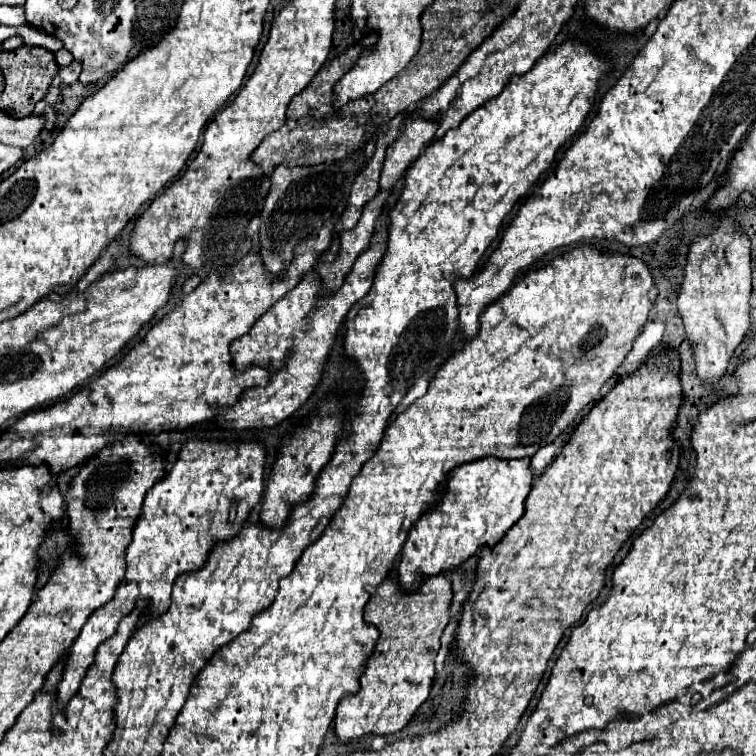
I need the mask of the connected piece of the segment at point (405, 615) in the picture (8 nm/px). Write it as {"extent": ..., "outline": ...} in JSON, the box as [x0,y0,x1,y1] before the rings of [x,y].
{"extent":[335,575,451,735],"outline":[[[445,575],[427,577],[417,593],[401,591],[395,577],[375,587],[365,619],[379,627],[379,643],[375,643],[375,651],[369,655],[367,667],[359,677],[359,693],[347,695],[337,707],[335,735],[391,735],[409,723],[429,697],[435,657],[441,647],[439,639],[449,623],[451,599],[451,581]]]}

